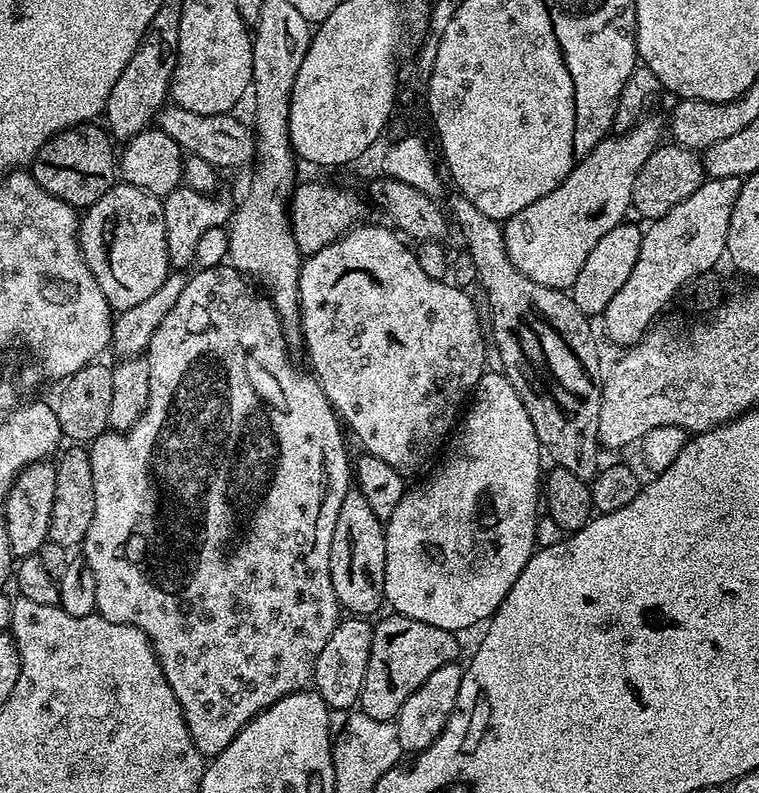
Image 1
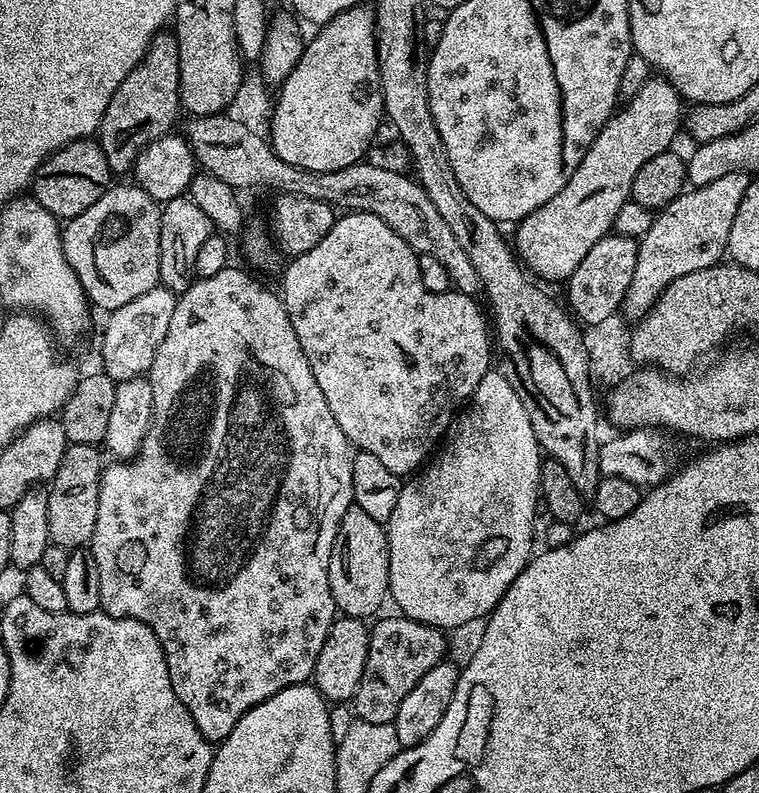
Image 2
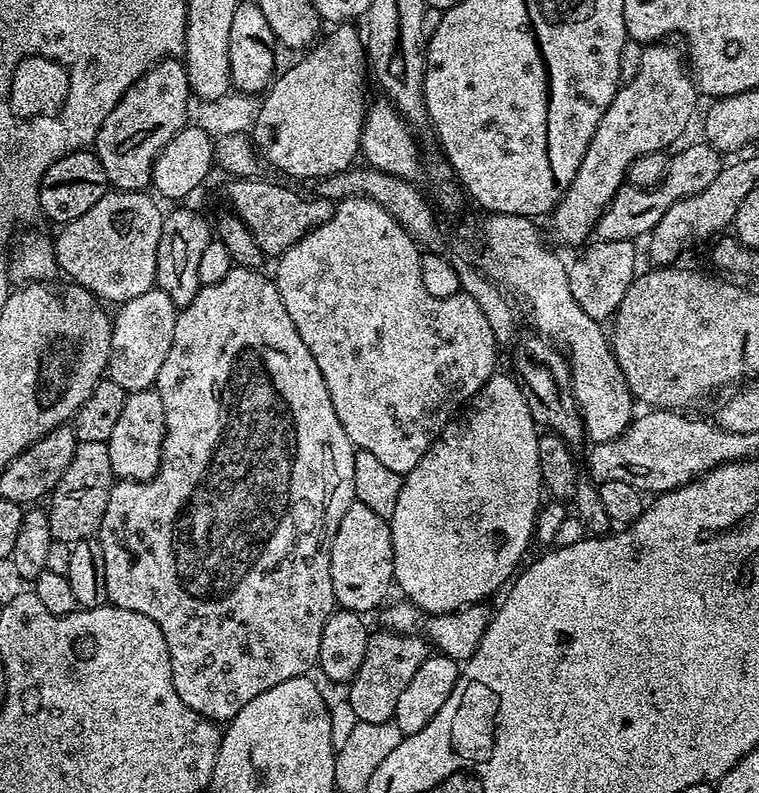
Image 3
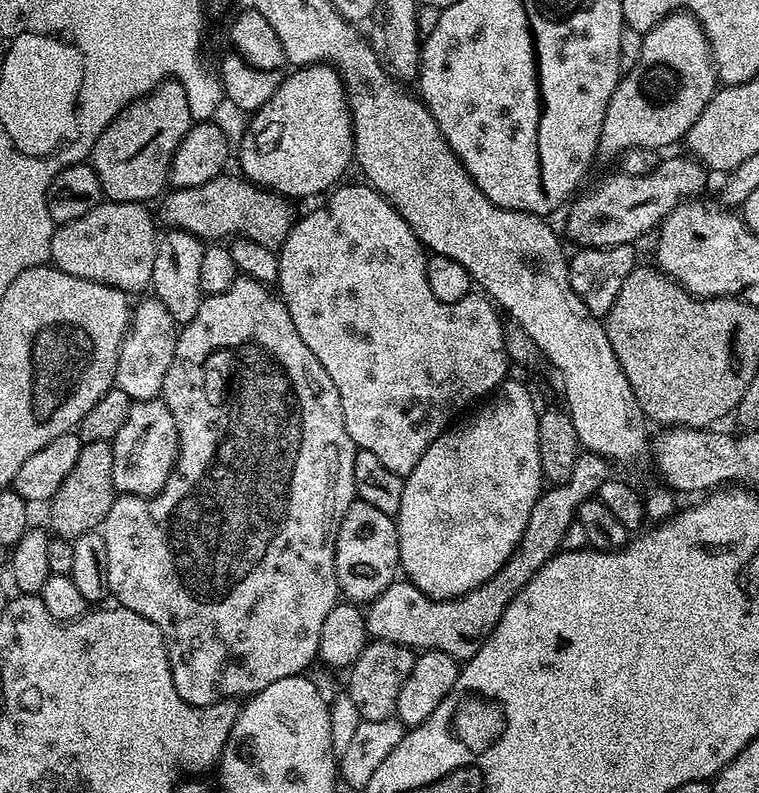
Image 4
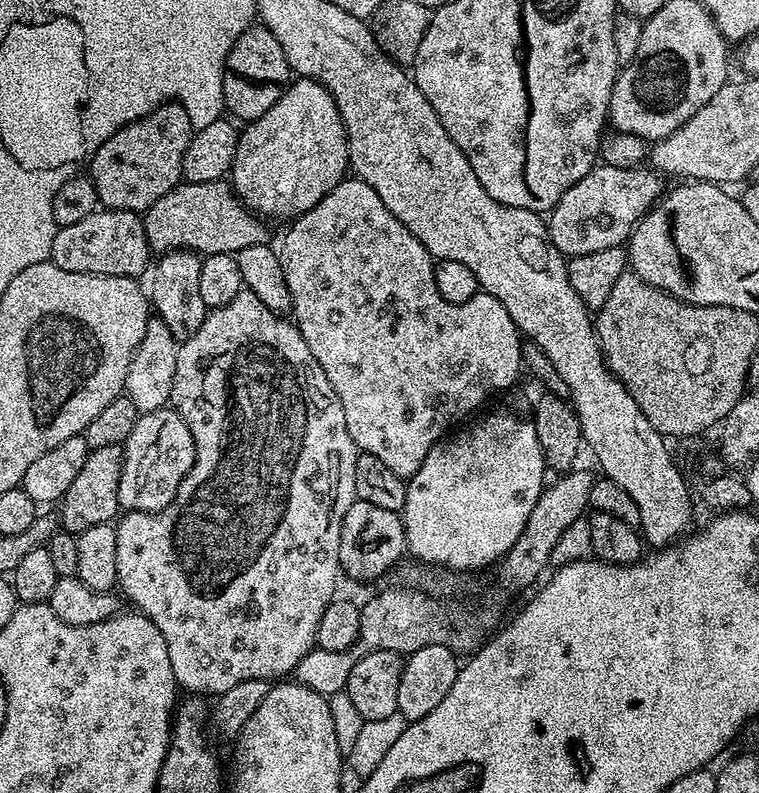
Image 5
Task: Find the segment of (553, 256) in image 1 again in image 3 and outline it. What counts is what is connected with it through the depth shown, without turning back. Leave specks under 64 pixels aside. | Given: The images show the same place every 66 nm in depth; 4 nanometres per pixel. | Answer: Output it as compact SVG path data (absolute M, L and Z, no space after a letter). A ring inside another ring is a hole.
M672 42L647 45L642 54L642 67L638 70L638 74L623 81L617 88L610 106L606 106L606 114L602 114L602 122L598 122L598 130L594 130L594 138L590 138L590 146L586 146L586 154L570 186L550 213L552 228L562 243L583 245L593 235L596 223L600 221L600 215L606 210L616 191L624 187L628 167L638 158L642 158L642 154L671 149L671 144L687 130L688 123L696 112L696 96L698 97L696 81L686 63L685 53L681 49L679 52Z

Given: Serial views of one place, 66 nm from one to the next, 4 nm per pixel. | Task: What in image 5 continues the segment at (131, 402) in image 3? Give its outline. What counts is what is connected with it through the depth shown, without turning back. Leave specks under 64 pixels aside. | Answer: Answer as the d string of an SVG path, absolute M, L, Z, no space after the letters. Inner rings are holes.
M165 406L153 412L139 413L134 422L134 430L130 430L130 438L124 440L122 447L122 478L118 478L118 502L121 509L124 512L161 512L166 506L170 506L182 478L186 478L196 461L194 438L184 419L176 413L175 407Z

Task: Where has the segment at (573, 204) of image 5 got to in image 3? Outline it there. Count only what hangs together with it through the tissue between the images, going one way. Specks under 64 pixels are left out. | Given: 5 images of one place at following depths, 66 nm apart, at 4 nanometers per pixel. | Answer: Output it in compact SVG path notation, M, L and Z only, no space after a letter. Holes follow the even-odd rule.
M707 142L700 144L688 144L677 156L673 155L668 161L668 169L663 180L652 188L636 188L633 184L625 183L614 194L614 198L606 206L606 210L600 215L600 221L596 223L594 232L601 240L631 240L636 236L647 237L653 228L658 226L662 214L674 206L682 198L690 198L694 194L702 194L714 178L724 168L725 157L716 148Z

